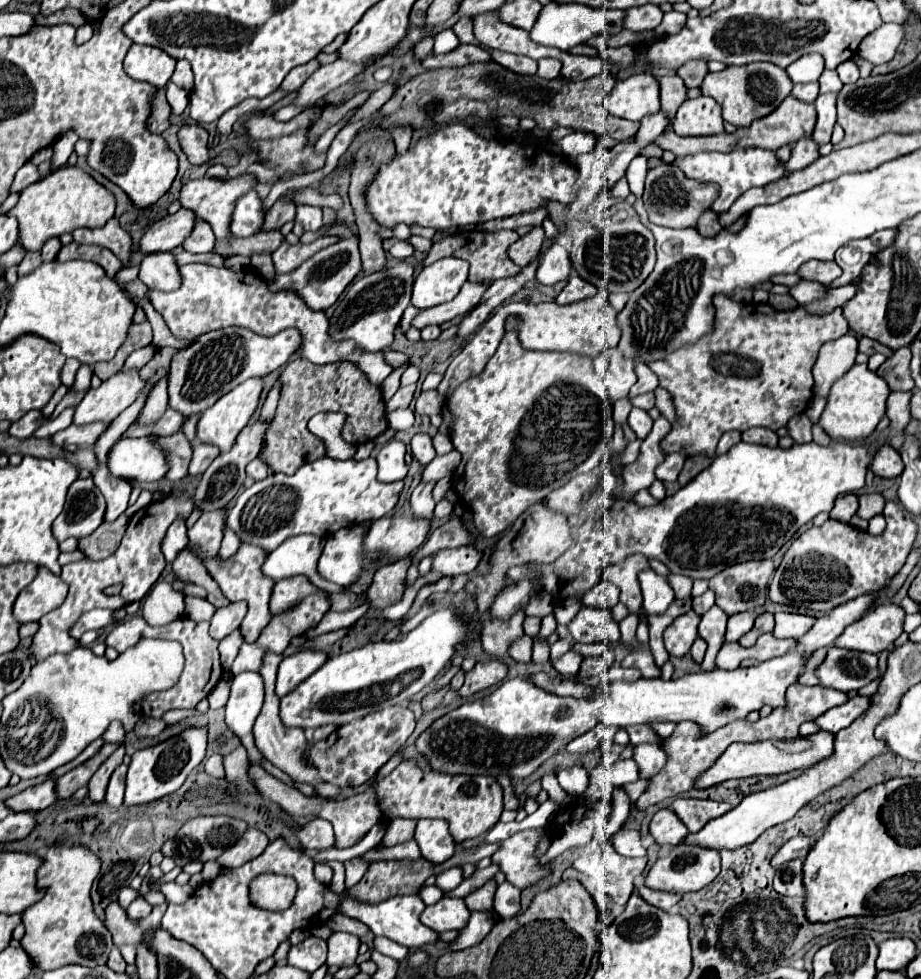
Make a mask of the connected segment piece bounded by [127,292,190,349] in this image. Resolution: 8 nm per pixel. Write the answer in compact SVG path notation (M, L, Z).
M128 292L127 296L137 307L144 309L144 313L146 313L146 317L148 317L152 329L154 329L154 341L152 341L152 345L156 345L156 347L174 347L174 349L182 349L182 347L186 347L186 345L190 343L190 341L186 341L186 339L176 339L176 337L170 333L170 329L166 327L166 323L164 323L162 317L158 315L158 311L154 311L154 307L150 305L148 299L134 297Z

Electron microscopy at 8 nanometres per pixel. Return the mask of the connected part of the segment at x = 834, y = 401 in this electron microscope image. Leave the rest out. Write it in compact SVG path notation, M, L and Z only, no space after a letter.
M854 363L846 375L842 375L836 383L832 383L826 409L818 421L818 425L830 435L830 439L842 441L864 441L878 425L882 415L886 413L886 399L890 395L888 383L870 371L866 365Z

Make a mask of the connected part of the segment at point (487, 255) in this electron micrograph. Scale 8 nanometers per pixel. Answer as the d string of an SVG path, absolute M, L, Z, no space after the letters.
M474 231L474 233L460 233L460 235L450 235L442 241L434 241L430 253L424 259L424 265L436 263L438 259L444 257L458 257L470 263L470 275L468 281L470 283L482 283L482 281L496 281L496 279L504 279L504 277L514 277L520 273L520 267L514 265L508 255L506 249L518 239L516 231L496 231L496 233L482 233L482 231Z

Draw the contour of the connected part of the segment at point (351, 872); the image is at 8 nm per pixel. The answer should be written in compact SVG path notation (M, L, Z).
M358 857L358 859L350 859L350 861L346 861L344 867L345 886L351 888L362 879L362 875L364 875L366 869L368 869L368 863L366 863L362 857Z

